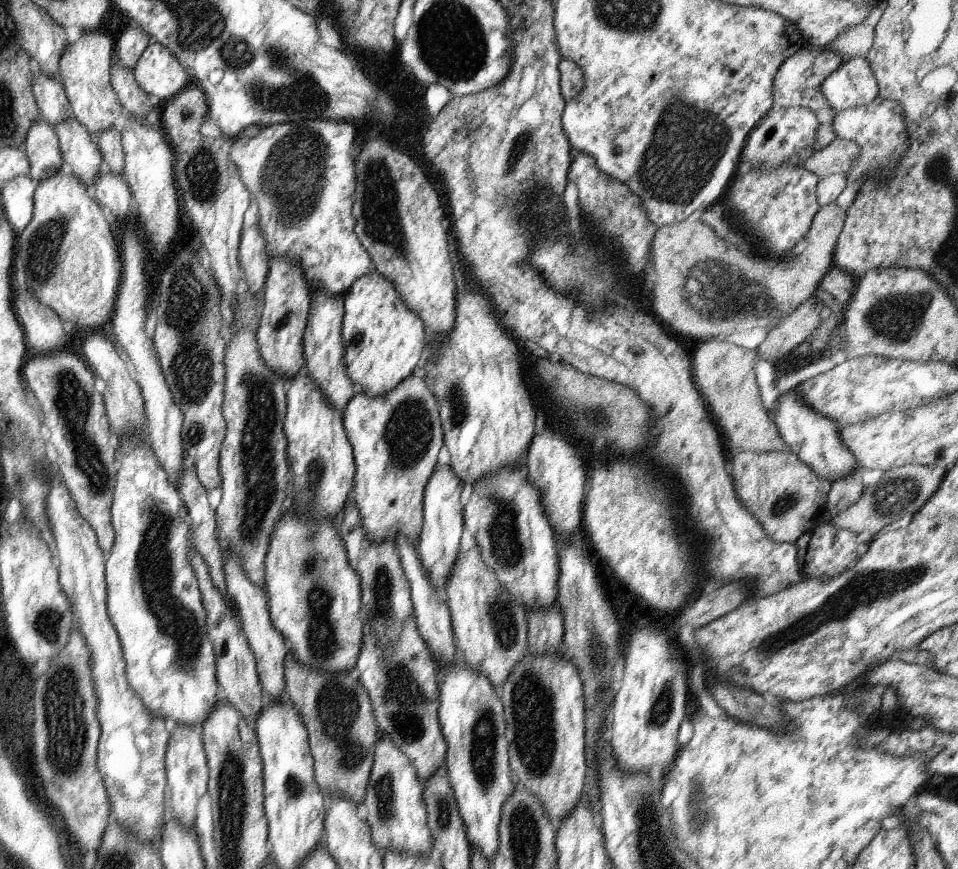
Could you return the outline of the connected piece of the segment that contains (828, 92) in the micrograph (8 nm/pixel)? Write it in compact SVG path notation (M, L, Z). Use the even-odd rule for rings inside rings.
M865 58L841 61L819 86L826 106L841 112L843 109L865 106L877 97L877 82Z

